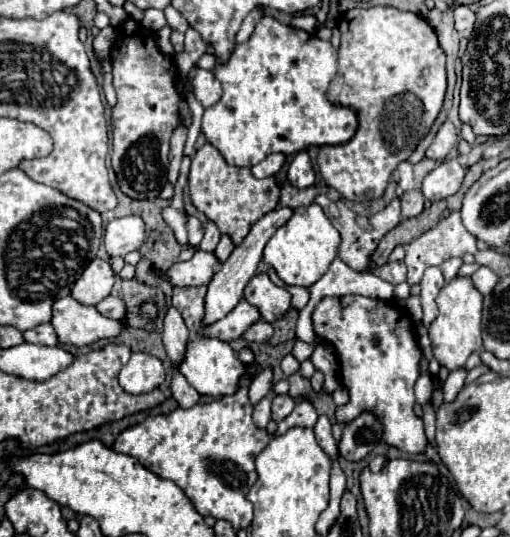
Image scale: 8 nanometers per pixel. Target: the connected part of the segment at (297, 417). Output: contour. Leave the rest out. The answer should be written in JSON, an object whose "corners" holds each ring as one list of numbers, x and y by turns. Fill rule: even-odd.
{"corners":[[301,400,301,402,295,404,293,412,283,422,279,422,279,428,277,428,275,434,285,434,293,426,309,426,309,428,313,428,315,422,317,422,317,412,315,412,313,404,309,400]]}

